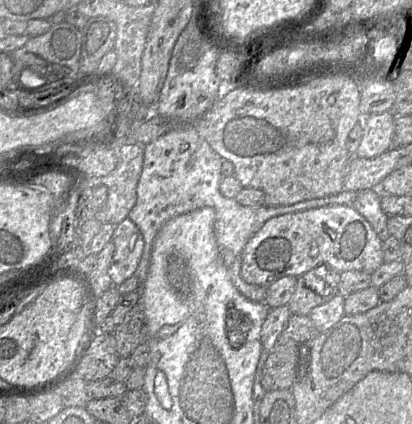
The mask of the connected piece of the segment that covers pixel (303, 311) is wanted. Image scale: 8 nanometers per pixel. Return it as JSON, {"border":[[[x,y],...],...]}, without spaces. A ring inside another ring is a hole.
{"border":[[[318,266],[297,278],[295,291],[288,303],[292,315],[309,315],[311,310],[322,305],[338,294],[340,273],[328,266]]]}

